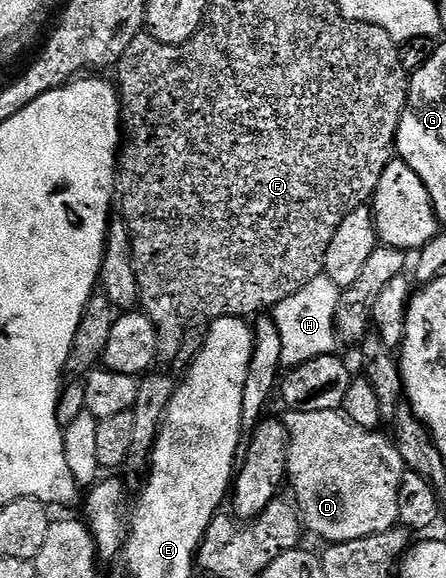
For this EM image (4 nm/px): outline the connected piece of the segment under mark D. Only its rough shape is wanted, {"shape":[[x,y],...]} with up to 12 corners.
{"shape":[[286,414],[287,475],[327,543],[399,525],[394,440]]}

